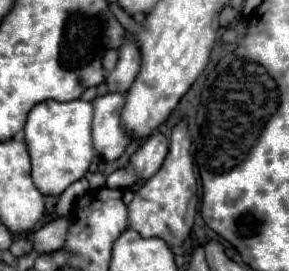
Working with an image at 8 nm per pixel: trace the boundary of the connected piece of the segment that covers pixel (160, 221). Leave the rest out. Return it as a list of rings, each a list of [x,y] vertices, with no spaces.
[[[180,120],[170,134],[168,156],[162,168],[134,192],[134,200],[128,206],[128,224],[138,228],[142,236],[162,236],[170,246],[180,246],[194,224],[198,204],[198,184],[194,176],[192,156],[190,156],[190,136],[186,120]]]

